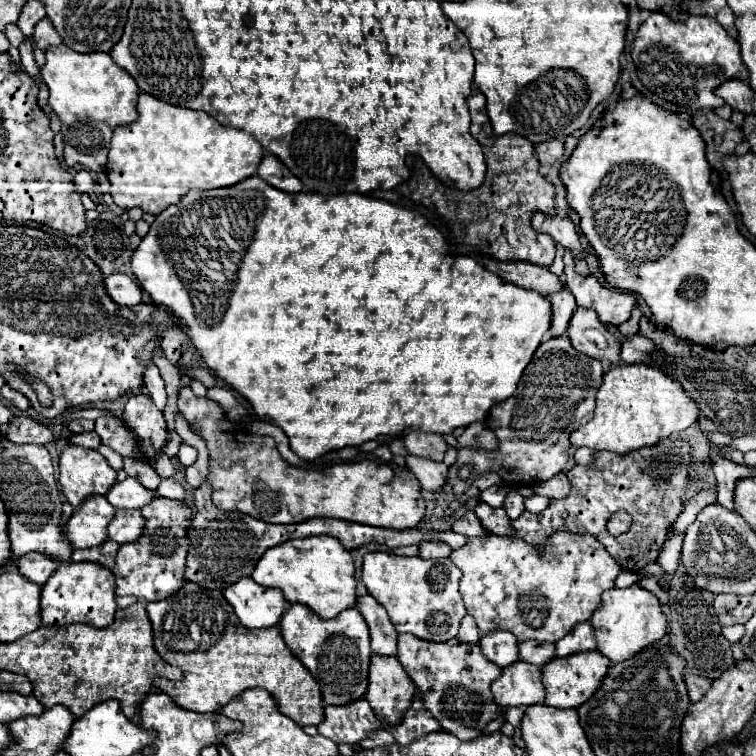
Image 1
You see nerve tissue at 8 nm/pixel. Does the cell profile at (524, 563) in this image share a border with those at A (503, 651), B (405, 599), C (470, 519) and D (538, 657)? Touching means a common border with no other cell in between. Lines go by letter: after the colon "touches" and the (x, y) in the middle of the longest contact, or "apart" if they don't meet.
A: touches (503, 630)
B: touches (458, 584)
C: touches (478, 535)
D: touches (537, 641)

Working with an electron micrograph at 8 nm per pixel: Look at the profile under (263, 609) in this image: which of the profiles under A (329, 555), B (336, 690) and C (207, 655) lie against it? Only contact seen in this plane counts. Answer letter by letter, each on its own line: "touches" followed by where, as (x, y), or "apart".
A: touches (270, 586)
B: touches (282, 614)
C: touches (239, 620)

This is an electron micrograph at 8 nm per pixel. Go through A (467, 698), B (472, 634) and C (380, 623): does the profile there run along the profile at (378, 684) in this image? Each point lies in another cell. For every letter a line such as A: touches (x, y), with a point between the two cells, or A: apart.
A: touches (406, 672)
B: apart
C: touches (383, 655)

